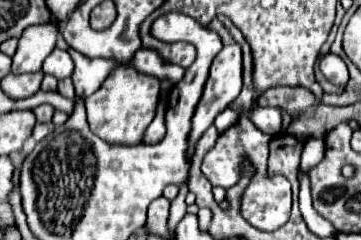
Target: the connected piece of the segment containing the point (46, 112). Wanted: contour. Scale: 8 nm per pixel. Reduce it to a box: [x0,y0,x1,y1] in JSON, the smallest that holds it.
[32,105,54,123]

